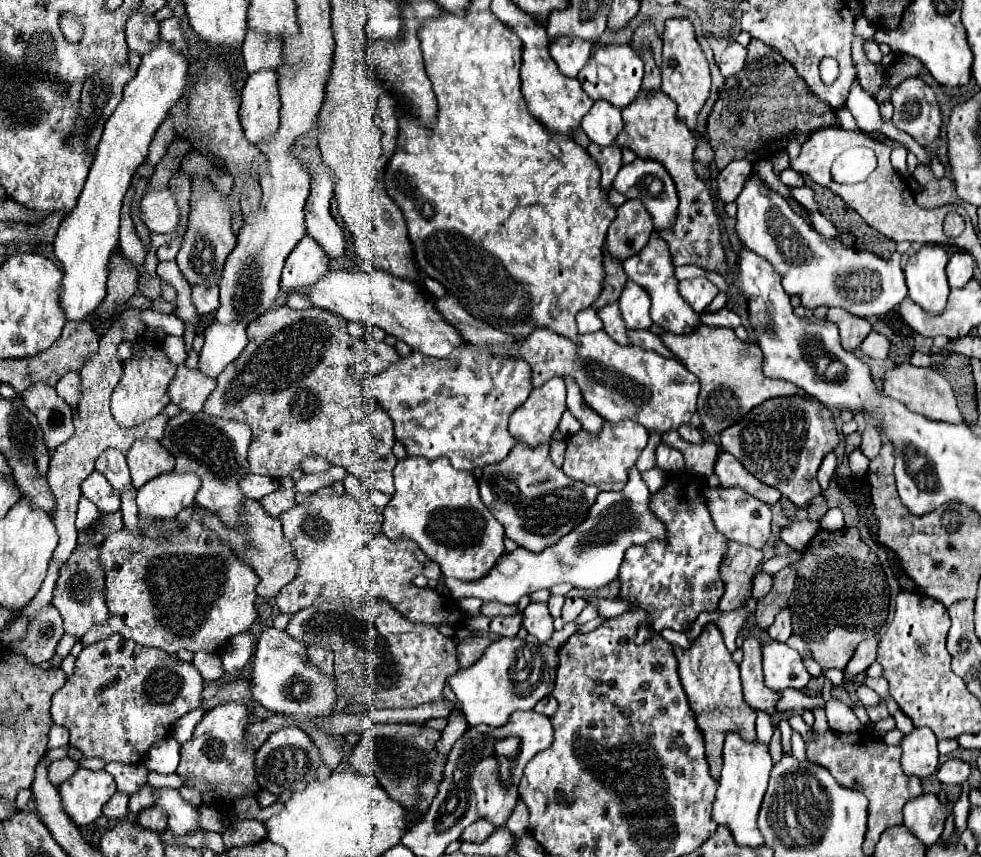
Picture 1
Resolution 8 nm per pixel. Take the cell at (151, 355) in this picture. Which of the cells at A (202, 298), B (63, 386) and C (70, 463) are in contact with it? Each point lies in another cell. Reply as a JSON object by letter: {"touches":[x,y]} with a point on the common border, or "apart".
{"A":"apart","B":"apart","C":{"touches":[112,413]}}

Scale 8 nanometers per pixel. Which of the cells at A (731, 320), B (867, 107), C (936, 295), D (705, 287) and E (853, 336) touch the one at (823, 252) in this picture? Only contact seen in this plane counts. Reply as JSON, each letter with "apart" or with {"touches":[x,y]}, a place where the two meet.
{"A":"apart","B":"apart","C":{"touches":[905,280]},"D":"apart","E":{"touches":[850,312]}}

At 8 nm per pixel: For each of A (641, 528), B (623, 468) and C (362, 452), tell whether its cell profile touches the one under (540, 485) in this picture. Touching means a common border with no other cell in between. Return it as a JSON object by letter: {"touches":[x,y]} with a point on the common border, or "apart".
{"A":{"touches":[565,534]},"B":{"touches":[578,480]},"C":"apart"}

